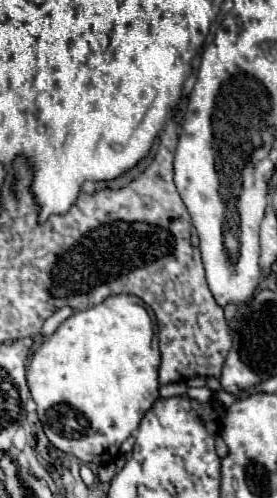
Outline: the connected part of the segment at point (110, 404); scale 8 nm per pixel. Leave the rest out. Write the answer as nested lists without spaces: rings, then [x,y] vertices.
[[[119,294],[67,318],[33,354],[27,366],[27,384],[49,442],[59,450],[77,456],[81,462],[95,462],[95,458],[103,462],[113,460],[119,454],[121,444],[137,430],[145,412],[159,398],[157,370],[159,342],[155,324],[139,298]]]

